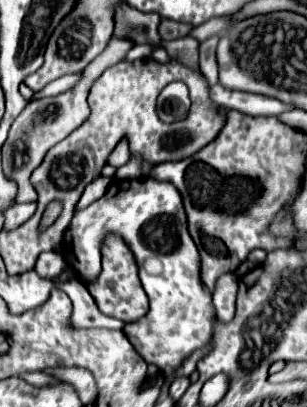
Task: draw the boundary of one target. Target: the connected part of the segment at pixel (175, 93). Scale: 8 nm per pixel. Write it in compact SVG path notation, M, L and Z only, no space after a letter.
M168 85L158 95L156 111L162 123L174 123L186 119L190 109L190 97L186 85Z

